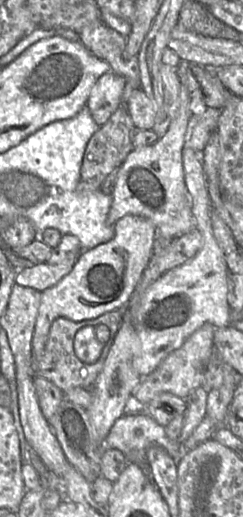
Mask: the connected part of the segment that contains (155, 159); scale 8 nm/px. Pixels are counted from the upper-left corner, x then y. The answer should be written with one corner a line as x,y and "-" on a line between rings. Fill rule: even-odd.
180,82
179,106
165,135
152,146
135,148
119,167
107,218
110,225
115,225
126,215
137,215
155,225
157,236
168,239
180,237
195,227
182,161
185,139
189,134
189,101
189,90

